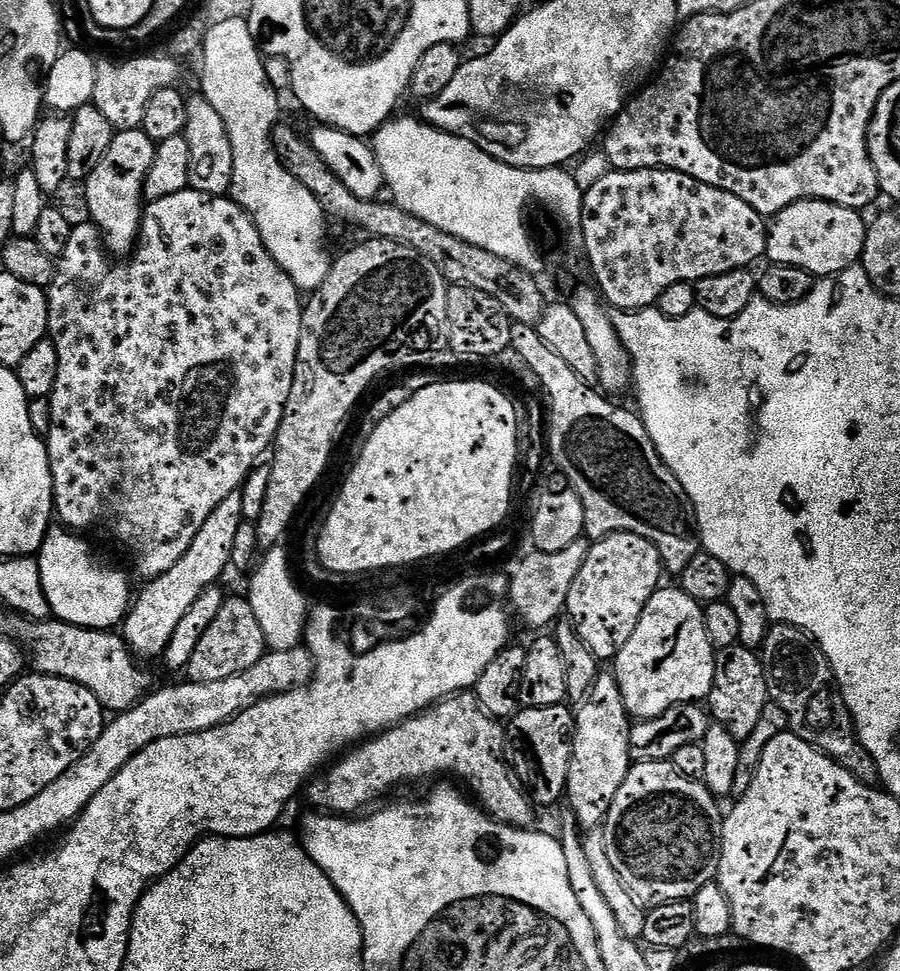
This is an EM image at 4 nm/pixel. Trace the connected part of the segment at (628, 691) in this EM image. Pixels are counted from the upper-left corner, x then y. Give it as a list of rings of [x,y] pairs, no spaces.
[[[673,586],[661,587],[646,602],[642,610],[642,618],[638,618],[638,626],[634,626],[634,634],[630,634],[627,642],[621,646],[614,657],[614,675],[622,690],[622,702],[626,706],[629,717],[640,722],[647,722],[661,716],[666,710],[677,706],[685,706],[691,700],[703,701],[712,693],[712,683],[716,666],[714,649],[706,634],[704,608],[699,600],[690,598],[683,588]]]

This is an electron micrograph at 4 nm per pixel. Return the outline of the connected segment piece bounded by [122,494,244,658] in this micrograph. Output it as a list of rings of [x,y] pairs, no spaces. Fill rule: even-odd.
[[[233,494],[226,497],[220,505],[206,518],[202,530],[190,542],[190,550],[178,563],[166,570],[157,580],[149,580],[143,585],[140,597],[135,597],[134,603],[129,607],[123,621],[122,634],[125,639],[131,640],[130,648],[137,657],[153,656],[163,657],[164,651],[160,644],[164,640],[170,642],[174,630],[178,630],[178,622],[186,618],[186,610],[198,602],[198,598],[203,592],[213,587],[216,580],[232,564],[232,551],[234,550],[234,538],[238,536],[238,530],[244,520],[242,502],[239,495]],[[124,628],[124,629],[123,629]],[[140,655],[140,656],[139,656]]]

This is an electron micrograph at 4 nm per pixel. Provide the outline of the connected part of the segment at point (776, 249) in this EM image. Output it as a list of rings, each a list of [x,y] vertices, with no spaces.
[[[799,200],[782,210],[771,221],[768,229],[767,259],[774,264],[785,264],[806,270],[813,278],[836,276],[842,270],[853,267],[859,261],[864,249],[866,220],[855,208],[832,204],[828,200]]]

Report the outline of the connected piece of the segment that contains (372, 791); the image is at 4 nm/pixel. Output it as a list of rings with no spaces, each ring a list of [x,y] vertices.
[[[457,694],[353,747],[327,771],[317,775],[307,785],[306,793],[313,809],[328,814],[356,814],[359,808],[374,803],[379,796],[407,780],[424,780],[439,772],[456,772],[458,779],[472,787],[471,795],[477,796],[479,807],[492,819],[501,824],[528,826],[531,825],[533,801],[528,801],[516,785],[517,777],[504,758],[505,747],[505,725],[489,716],[475,695]]]

